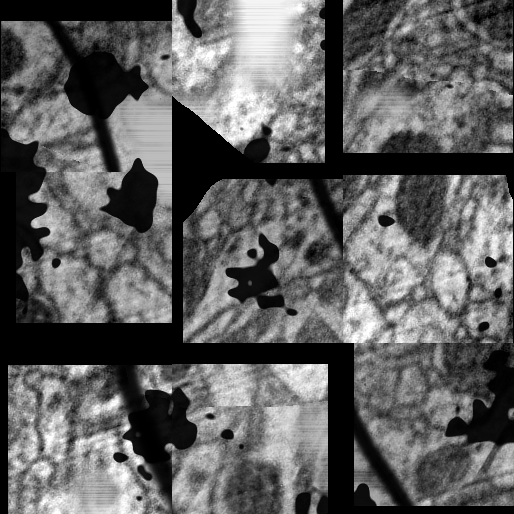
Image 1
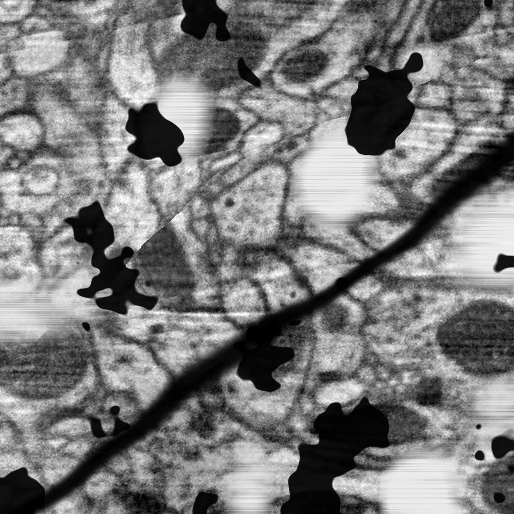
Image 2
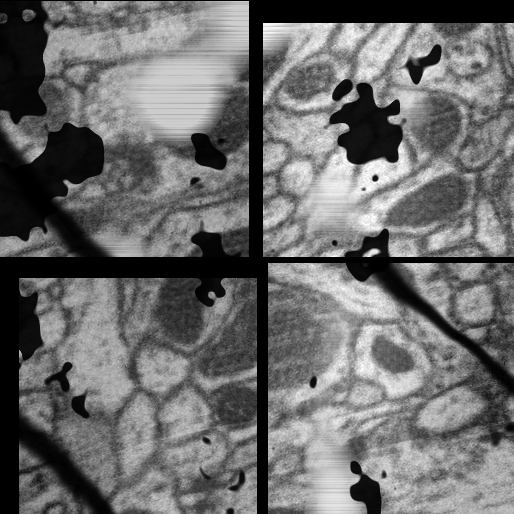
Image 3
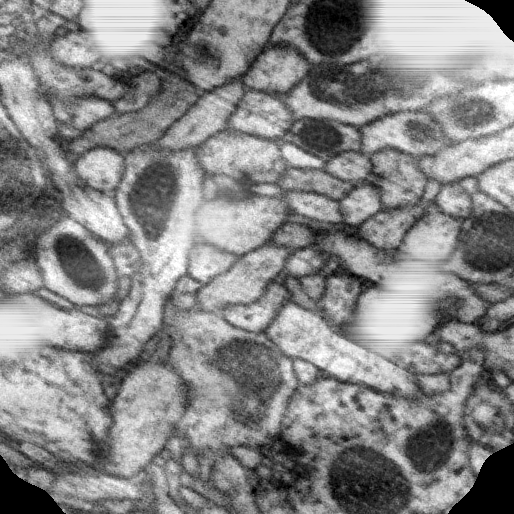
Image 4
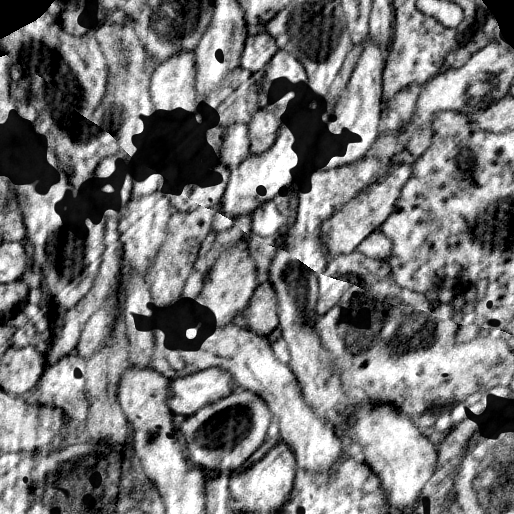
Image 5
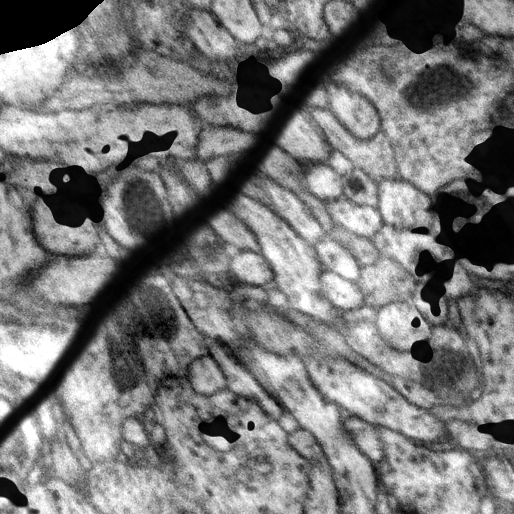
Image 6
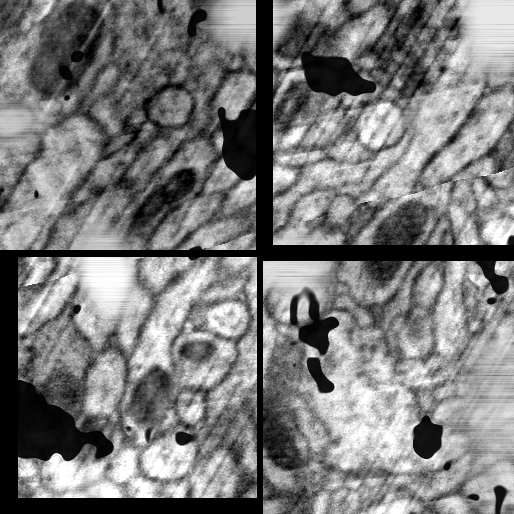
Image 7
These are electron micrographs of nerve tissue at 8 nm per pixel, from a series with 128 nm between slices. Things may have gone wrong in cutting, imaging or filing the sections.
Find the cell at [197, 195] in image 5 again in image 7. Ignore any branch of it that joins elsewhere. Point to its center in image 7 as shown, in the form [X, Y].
[186, 219]

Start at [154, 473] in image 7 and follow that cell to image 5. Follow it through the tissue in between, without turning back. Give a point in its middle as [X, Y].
[267, 487]

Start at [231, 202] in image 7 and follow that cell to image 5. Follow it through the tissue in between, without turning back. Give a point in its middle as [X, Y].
[237, 147]

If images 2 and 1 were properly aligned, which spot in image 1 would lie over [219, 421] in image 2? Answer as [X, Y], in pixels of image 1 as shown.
[307, 267]

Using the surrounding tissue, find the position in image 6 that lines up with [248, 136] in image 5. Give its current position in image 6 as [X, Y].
[353, 277]

